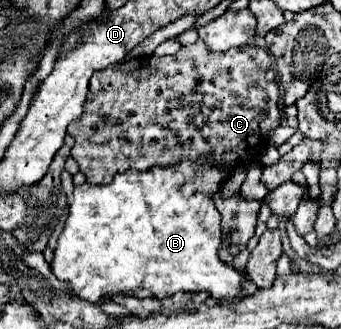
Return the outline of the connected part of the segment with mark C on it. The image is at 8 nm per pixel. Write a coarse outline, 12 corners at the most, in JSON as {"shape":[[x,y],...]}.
{"shape":[[250,44],[94,74],[68,130],[88,184],[216,154],[258,162],[284,118]]}

